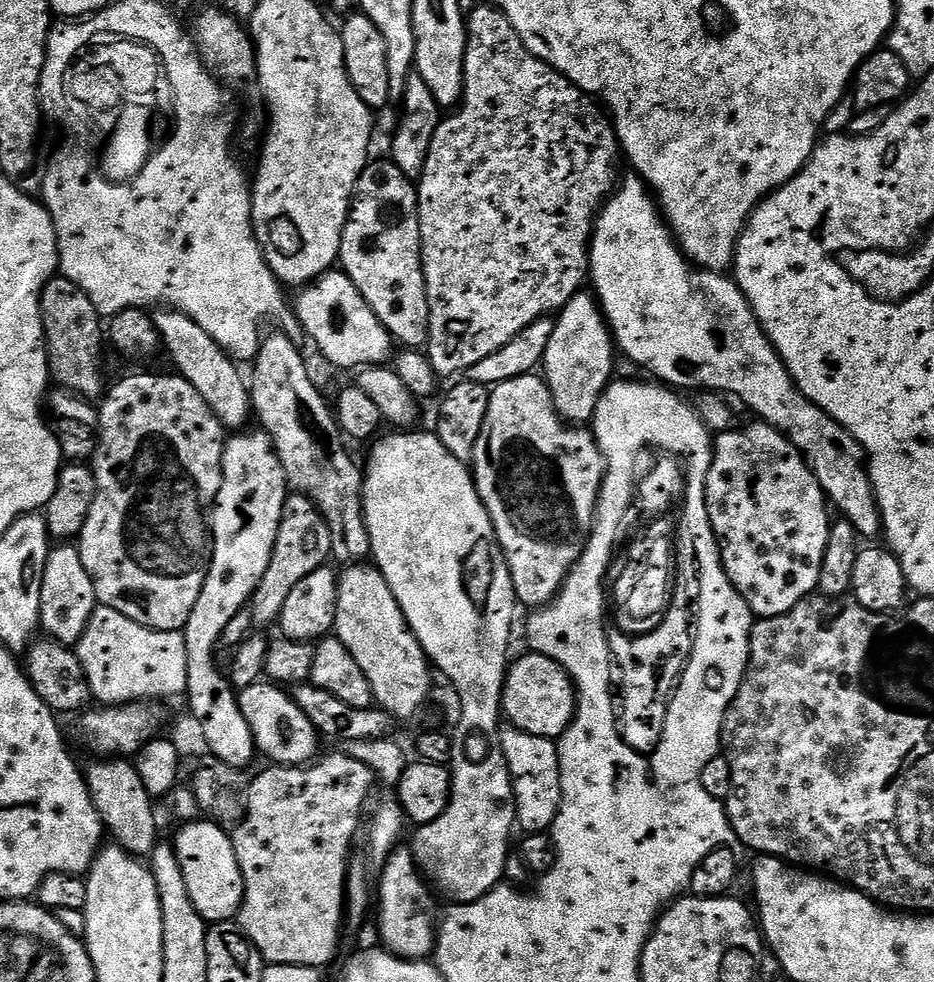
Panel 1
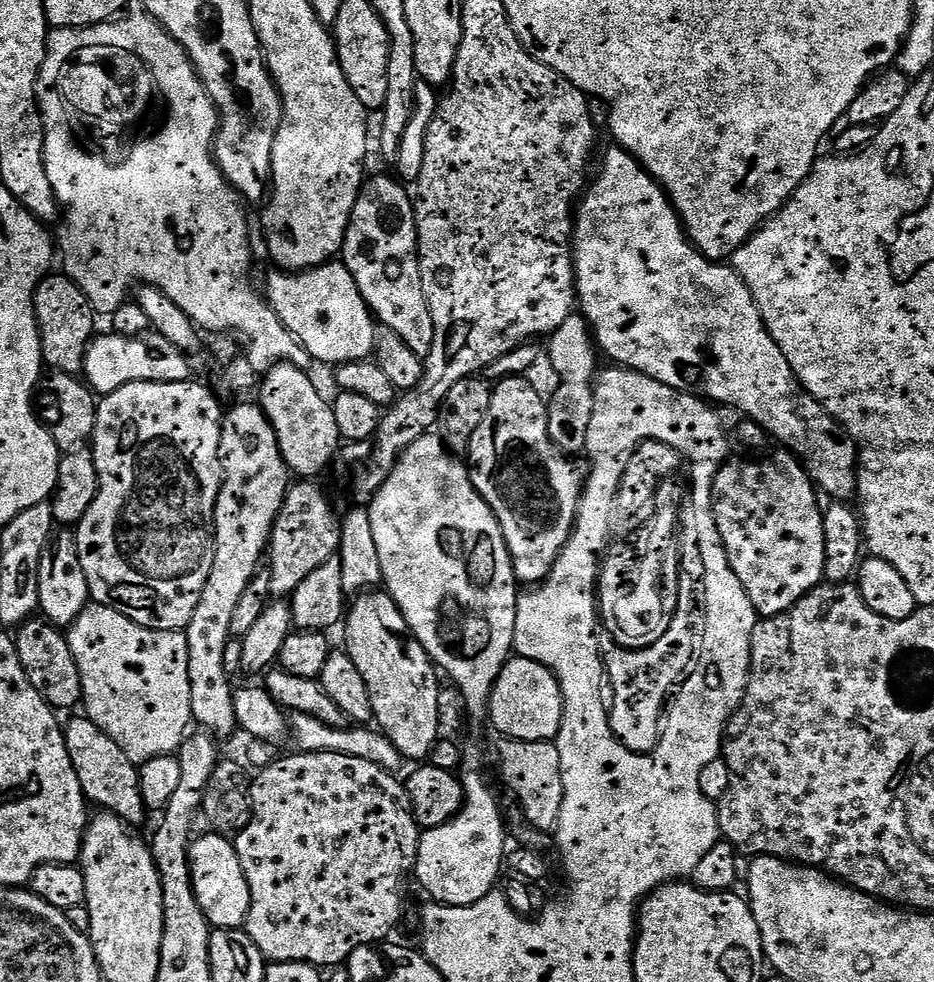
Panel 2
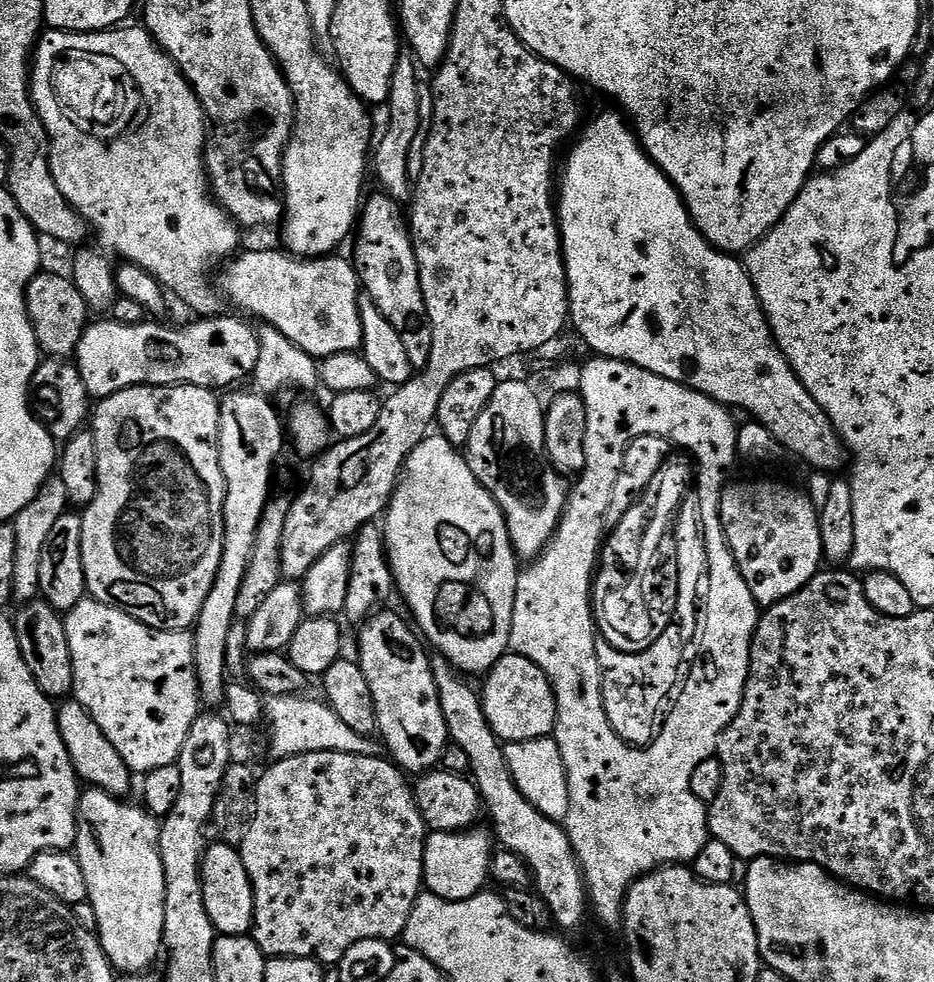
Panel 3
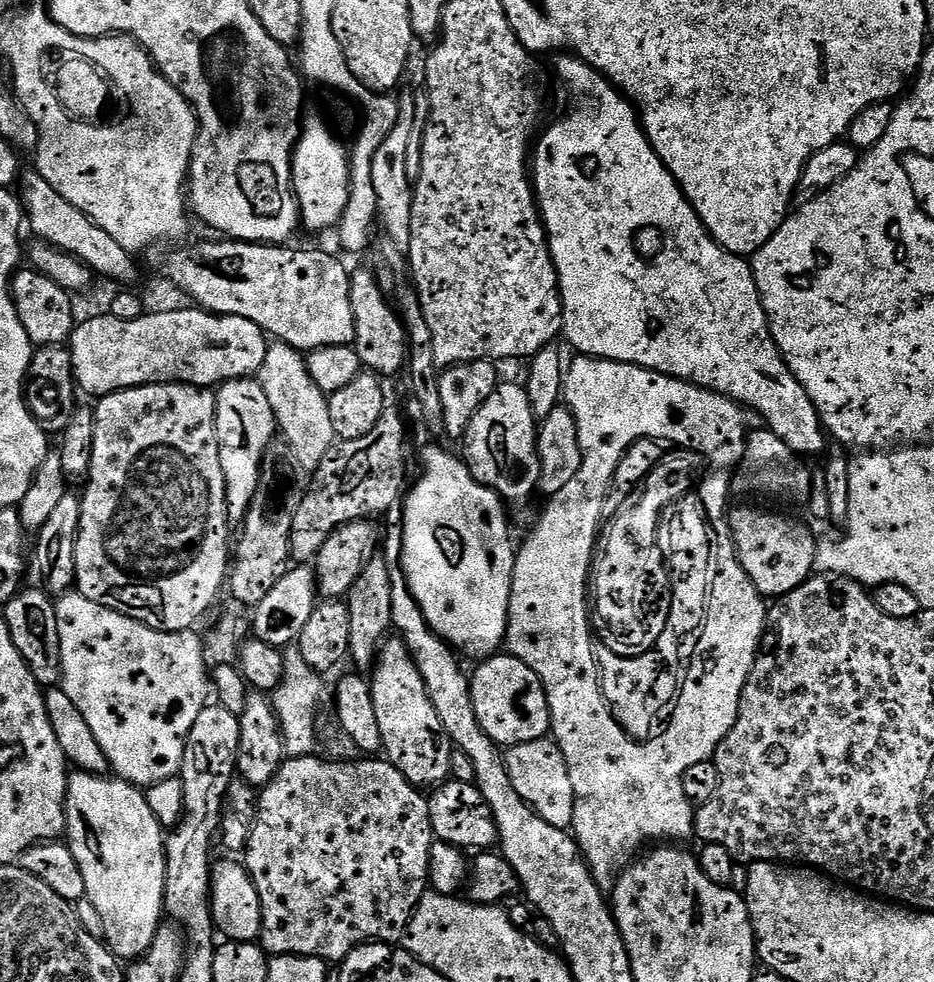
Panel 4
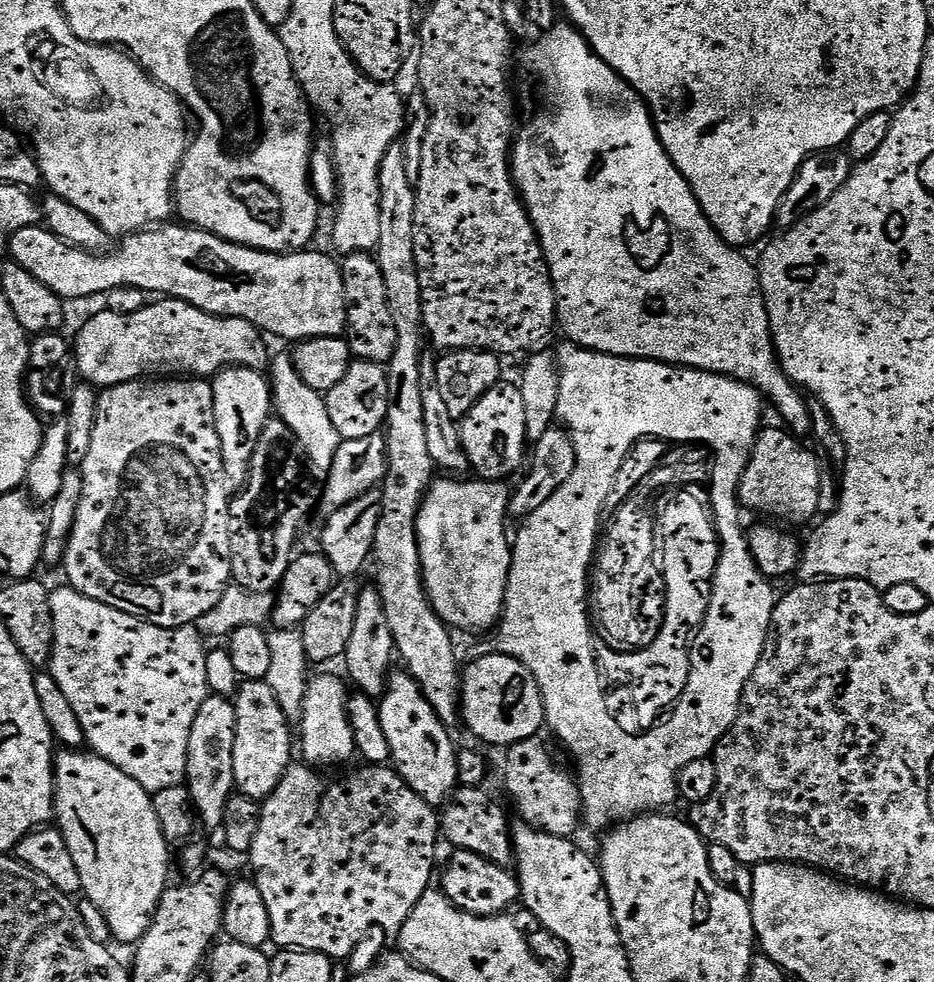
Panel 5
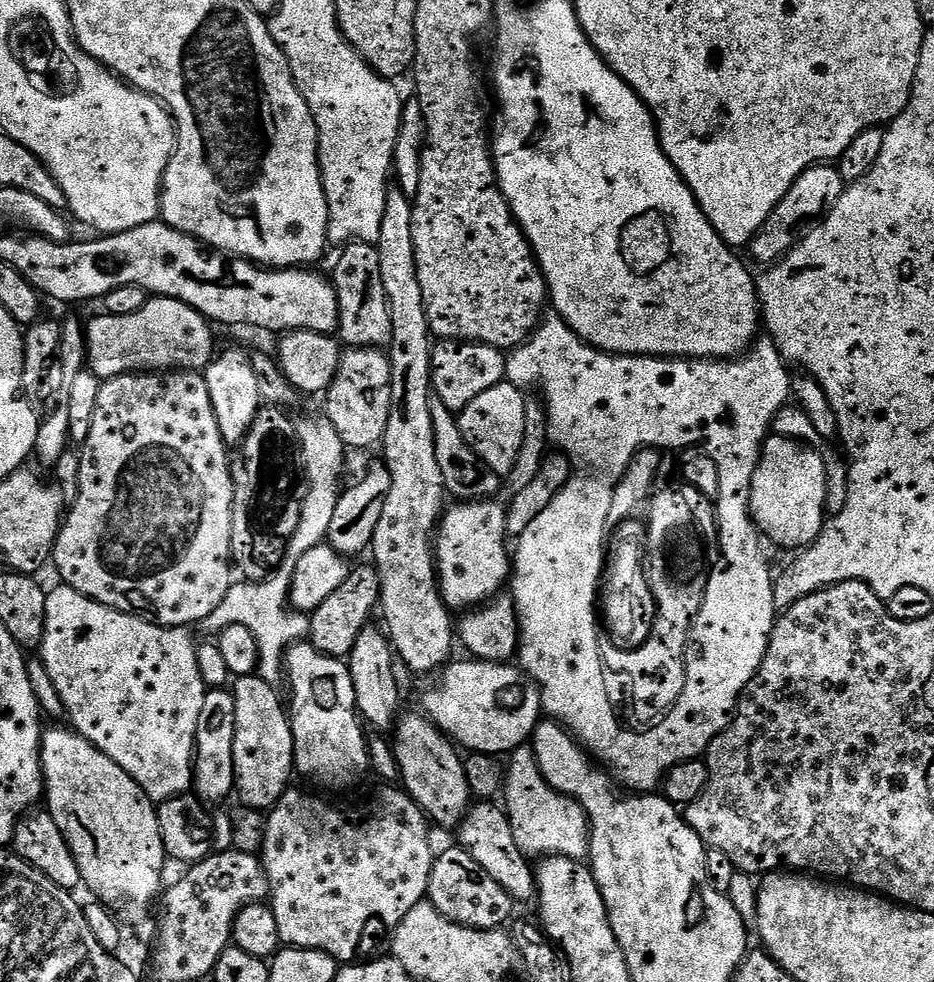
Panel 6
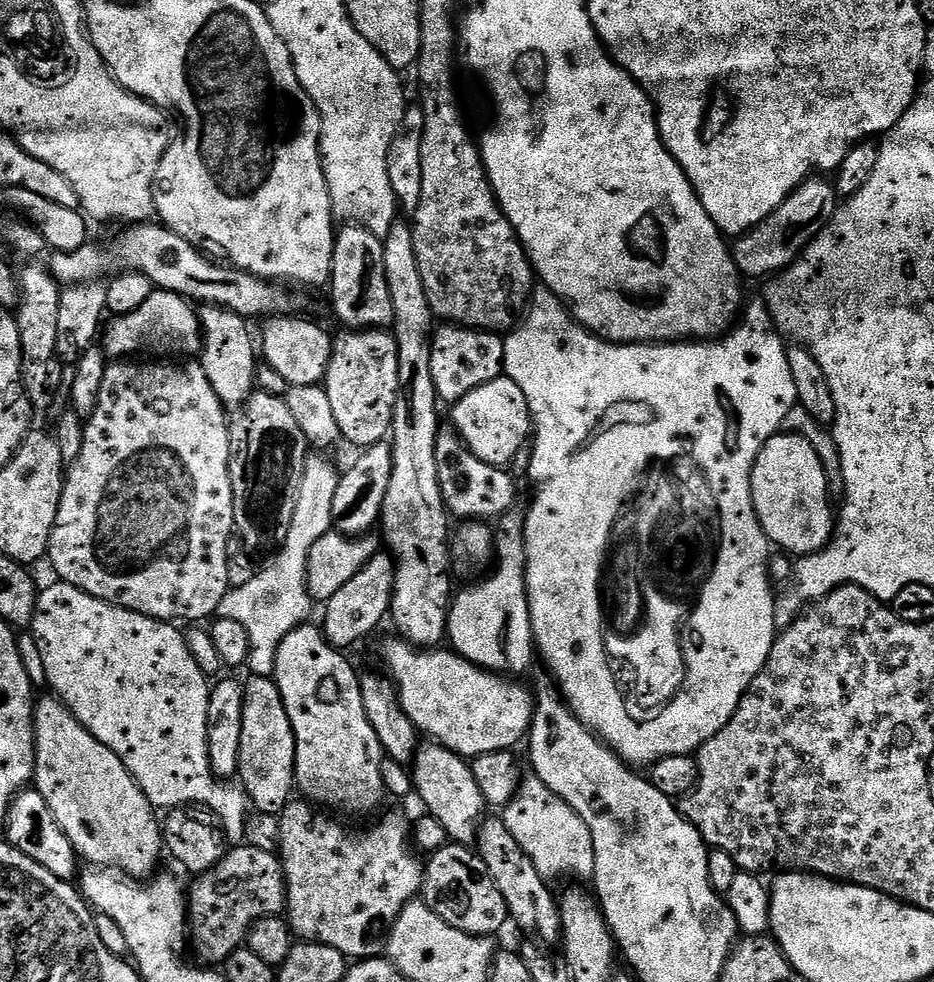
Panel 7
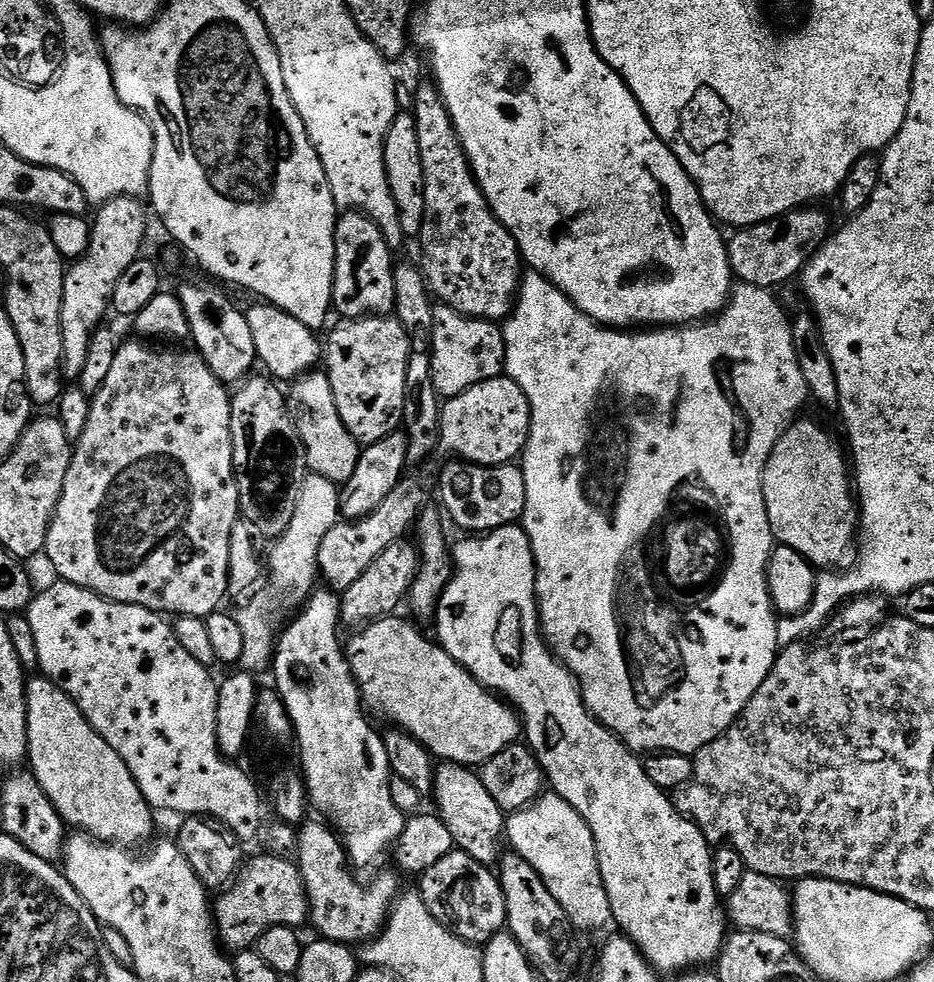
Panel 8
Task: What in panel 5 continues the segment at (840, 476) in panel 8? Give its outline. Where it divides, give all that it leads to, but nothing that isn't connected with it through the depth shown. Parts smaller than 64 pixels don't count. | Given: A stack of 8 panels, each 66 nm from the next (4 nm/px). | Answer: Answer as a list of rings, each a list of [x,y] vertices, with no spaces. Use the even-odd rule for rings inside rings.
[[[765,427],[757,436],[752,457],[740,479],[738,500],[745,509],[757,508],[768,516],[804,524],[820,508],[820,464],[795,435],[780,428]]]

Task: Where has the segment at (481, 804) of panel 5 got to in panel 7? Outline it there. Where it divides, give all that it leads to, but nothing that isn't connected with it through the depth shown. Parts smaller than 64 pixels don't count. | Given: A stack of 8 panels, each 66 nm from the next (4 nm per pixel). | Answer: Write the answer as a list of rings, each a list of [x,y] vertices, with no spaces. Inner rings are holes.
[[[503,818],[485,819],[480,825],[478,837],[478,855],[483,860],[490,878],[494,878],[494,886],[502,890],[502,898],[506,898],[509,917],[525,932],[529,941],[535,941],[540,946],[546,944],[559,945],[562,940],[560,926],[560,905],[557,897],[552,897],[549,881],[526,858],[522,846],[514,842],[514,834],[506,830],[506,822]]]

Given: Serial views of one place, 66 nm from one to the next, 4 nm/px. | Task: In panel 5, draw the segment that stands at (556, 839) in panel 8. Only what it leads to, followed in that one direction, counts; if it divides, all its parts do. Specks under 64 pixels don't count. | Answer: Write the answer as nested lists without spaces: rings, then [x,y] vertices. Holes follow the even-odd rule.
[[[533,738],[511,745],[504,760],[504,784],[516,803],[519,815],[536,828],[555,836],[573,835],[572,831],[582,824],[580,785],[573,773],[560,768],[552,752],[543,744],[543,739]]]

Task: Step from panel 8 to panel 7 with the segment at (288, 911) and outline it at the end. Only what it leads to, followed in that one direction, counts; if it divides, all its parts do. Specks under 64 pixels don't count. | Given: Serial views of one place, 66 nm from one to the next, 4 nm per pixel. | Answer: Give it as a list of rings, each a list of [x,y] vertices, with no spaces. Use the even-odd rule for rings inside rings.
[[[241,846],[227,849],[226,854],[209,872],[201,872],[186,892],[190,917],[190,948],[196,951],[195,959],[204,966],[220,966],[240,948],[245,947],[248,931],[260,920],[280,916],[288,902],[288,891],[284,881],[284,868],[275,851]]]

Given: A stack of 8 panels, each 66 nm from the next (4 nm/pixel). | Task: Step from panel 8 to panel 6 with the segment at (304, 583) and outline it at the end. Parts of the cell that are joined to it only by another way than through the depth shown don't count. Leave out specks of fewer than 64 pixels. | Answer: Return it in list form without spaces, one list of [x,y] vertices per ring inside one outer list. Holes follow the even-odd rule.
[[[327,418],[308,420],[305,424],[301,423],[299,429],[302,472],[306,477],[306,487],[298,504],[300,517],[296,519],[296,529],[287,540],[288,553],[284,556],[284,561],[279,570],[265,580],[233,583],[226,598],[218,602],[218,610],[214,610],[214,614],[210,614],[202,622],[203,627],[208,627],[212,634],[220,633],[226,626],[246,626],[246,630],[250,630],[250,634],[254,634],[254,639],[258,642],[258,675],[275,686],[280,684],[279,680],[285,679],[288,649],[301,643],[310,630],[309,617],[290,606],[294,566],[298,558],[306,554],[306,550],[314,550],[314,546],[323,544],[328,539],[330,518],[334,518],[334,506],[338,506],[340,501],[340,475],[344,472],[346,455],[342,438],[338,438],[338,430],[334,430]]]

